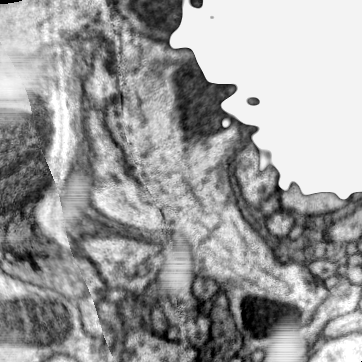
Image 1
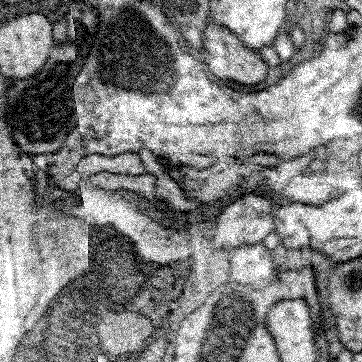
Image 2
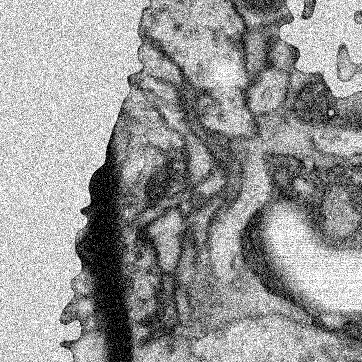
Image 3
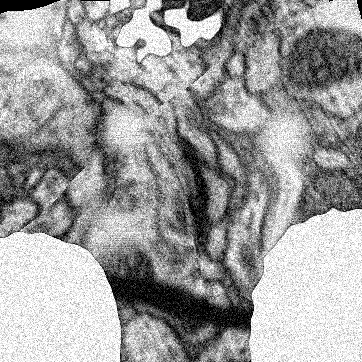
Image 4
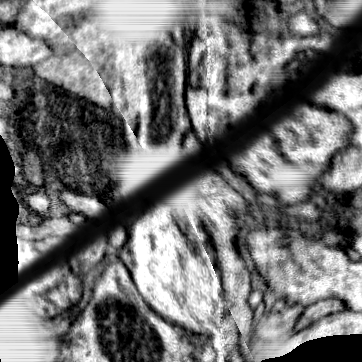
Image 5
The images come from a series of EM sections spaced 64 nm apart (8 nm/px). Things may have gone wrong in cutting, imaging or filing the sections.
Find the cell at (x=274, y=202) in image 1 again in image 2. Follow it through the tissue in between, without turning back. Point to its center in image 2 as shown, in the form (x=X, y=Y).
(x=268, y=53)

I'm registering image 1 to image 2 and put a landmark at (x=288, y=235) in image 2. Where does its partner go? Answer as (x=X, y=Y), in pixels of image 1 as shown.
(x=118, y=310)

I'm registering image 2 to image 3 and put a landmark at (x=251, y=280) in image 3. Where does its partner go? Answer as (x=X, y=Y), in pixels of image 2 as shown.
(x=73, y=278)

